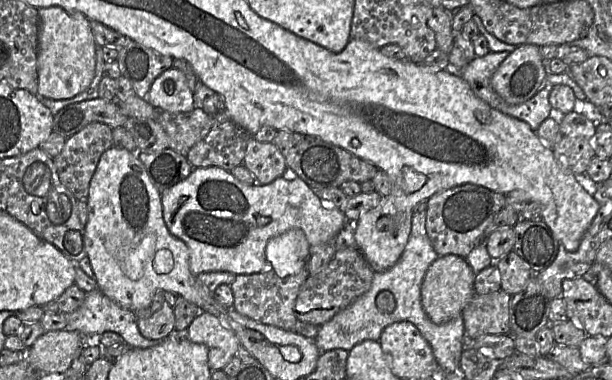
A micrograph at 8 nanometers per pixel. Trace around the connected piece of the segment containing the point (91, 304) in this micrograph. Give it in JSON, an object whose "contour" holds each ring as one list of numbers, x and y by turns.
{"contour":[[99,289,86,293,83,304,67,317,68,323,65,330,79,332,87,340,95,341,105,332,114,332,121,335,124,342,132,348,147,349,157,346,163,341,144,338,138,328,137,315,109,299]]}

